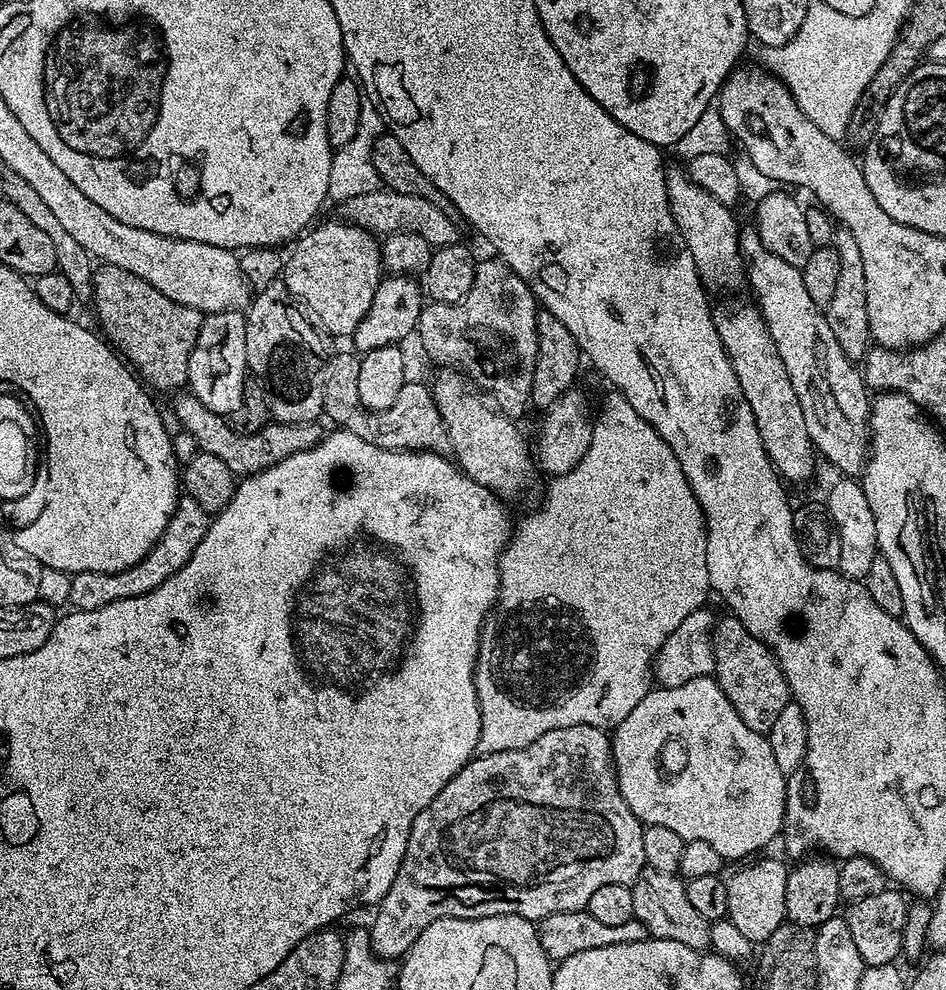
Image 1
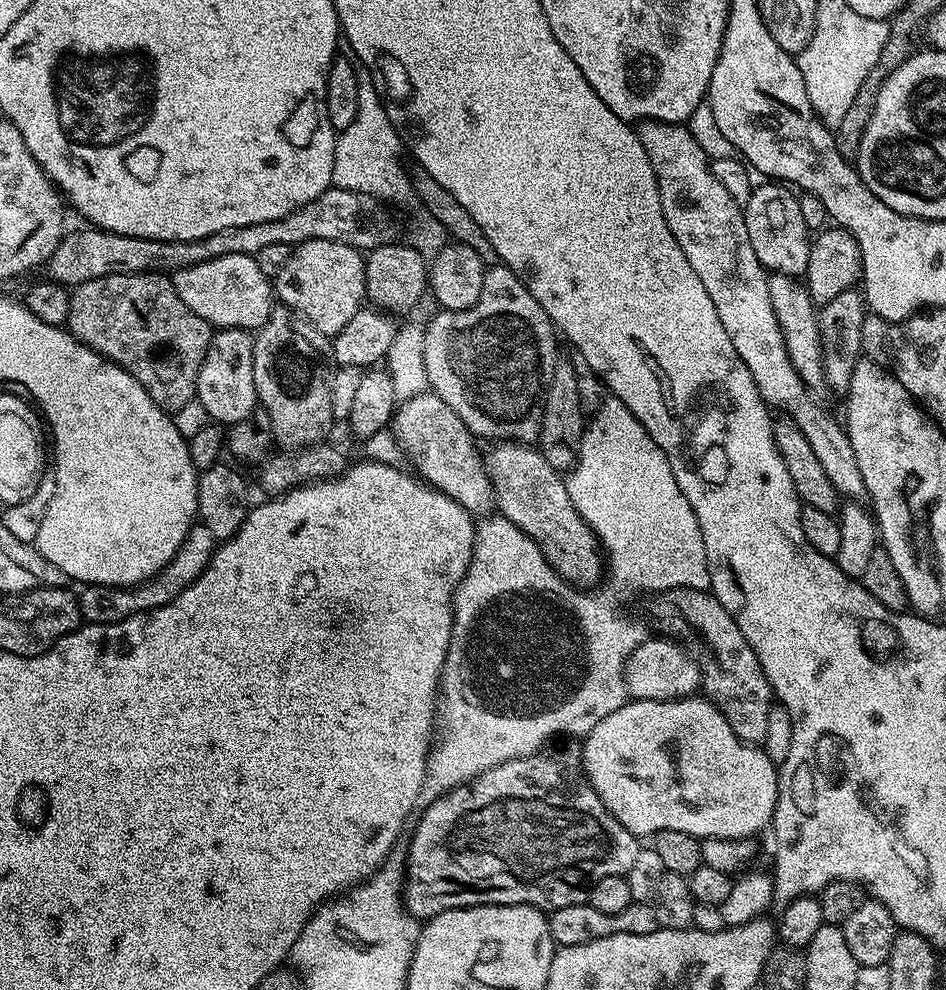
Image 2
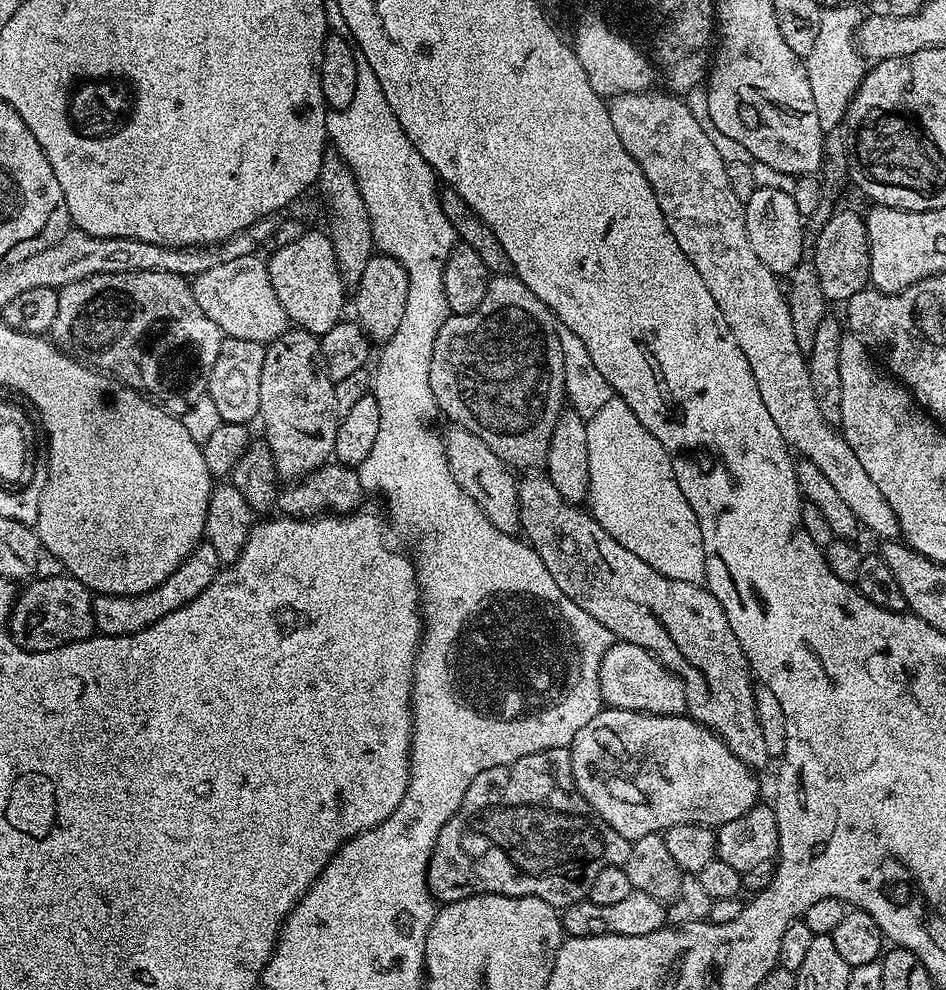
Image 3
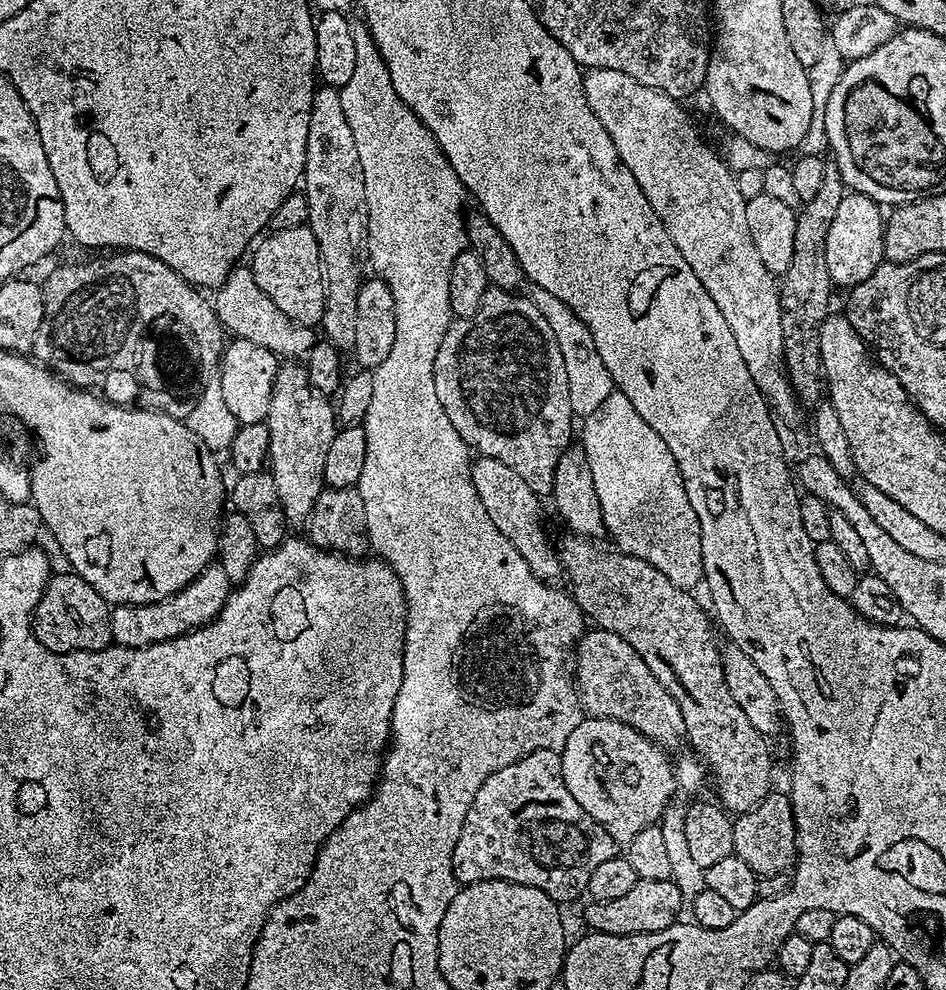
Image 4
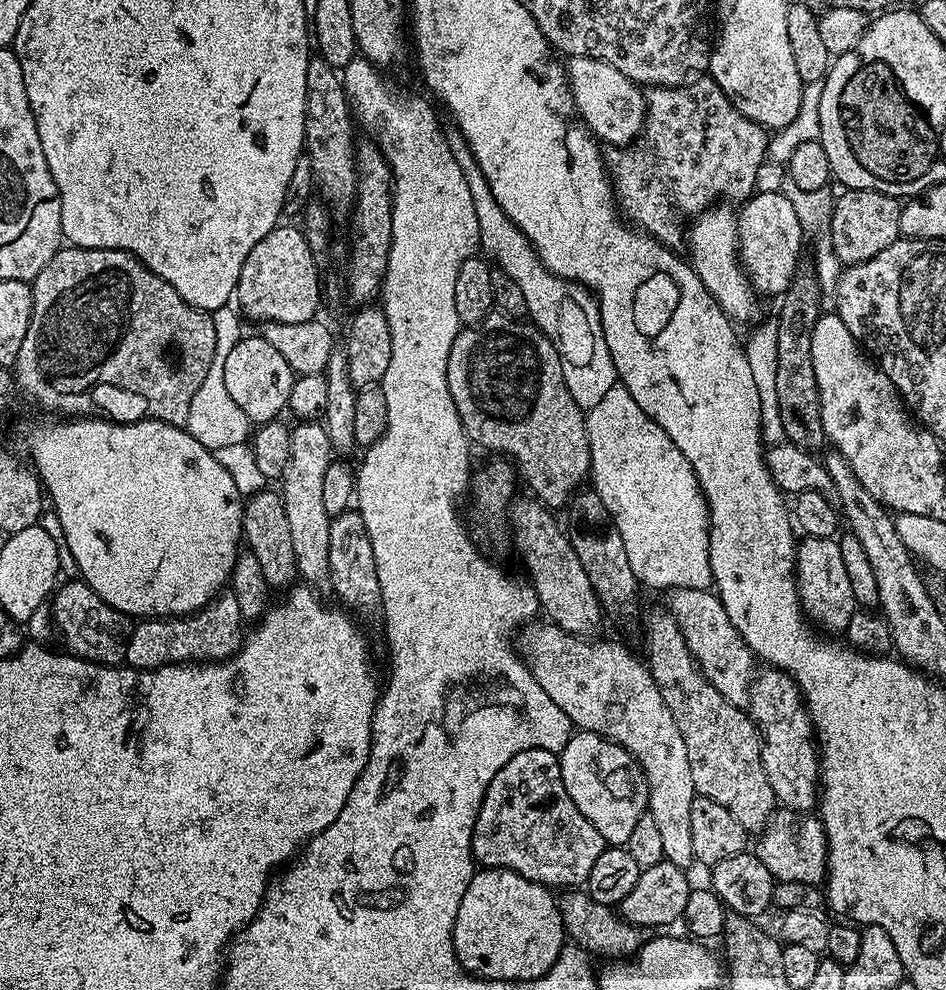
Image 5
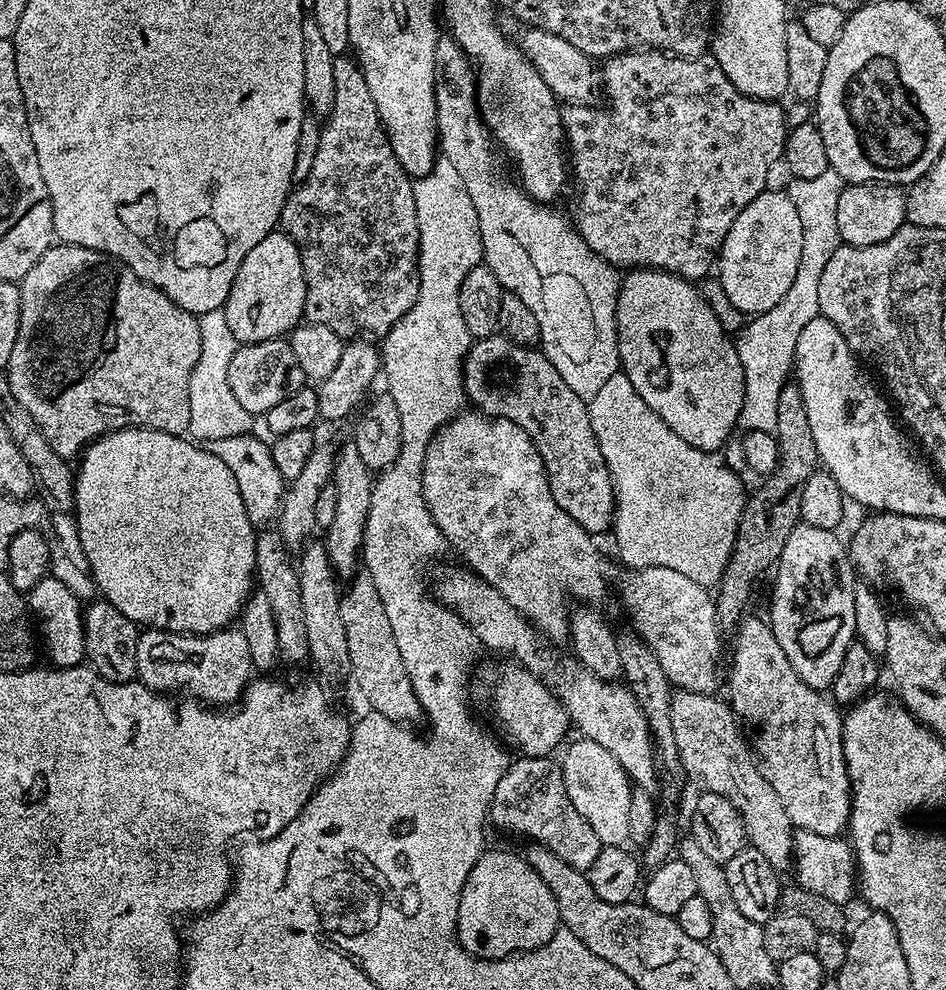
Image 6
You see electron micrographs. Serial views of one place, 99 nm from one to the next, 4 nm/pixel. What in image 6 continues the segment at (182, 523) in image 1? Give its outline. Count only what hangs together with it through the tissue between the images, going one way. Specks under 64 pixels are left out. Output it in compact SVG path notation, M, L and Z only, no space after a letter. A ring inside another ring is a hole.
M236 626L222 628L218 632L208 632L205 636L149 628L140 632L136 643L136 680L146 685L152 692L161 694L185 692L188 698L195 698L208 706L232 706L243 696L244 689L248 687L253 676L250 642L246 642L246 634L242 634Z

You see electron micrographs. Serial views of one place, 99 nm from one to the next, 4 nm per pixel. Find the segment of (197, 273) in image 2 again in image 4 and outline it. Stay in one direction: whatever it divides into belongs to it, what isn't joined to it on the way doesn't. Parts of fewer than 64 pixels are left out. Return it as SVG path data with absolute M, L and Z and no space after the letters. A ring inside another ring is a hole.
M251 267L233 268L226 282L215 289L214 307L225 333L237 340L258 342L258 346L266 346L266 350L285 361L292 362L307 357L309 350L318 343L317 333L309 325L286 318L286 314L282 314L282 310L278 310L278 306L274 306L274 302L270 302L266 294L262 294L258 282L254 282Z

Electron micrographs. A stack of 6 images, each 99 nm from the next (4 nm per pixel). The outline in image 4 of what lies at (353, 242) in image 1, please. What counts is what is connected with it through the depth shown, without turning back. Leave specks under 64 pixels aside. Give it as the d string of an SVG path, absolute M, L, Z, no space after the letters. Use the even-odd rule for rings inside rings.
M309 228L269 231L251 249L251 256L254 282L258 282L262 294L266 294L266 298L270 298L270 302L274 302L274 306L286 314L286 318L299 324L319 325L324 313L324 279L320 269L318 242Z

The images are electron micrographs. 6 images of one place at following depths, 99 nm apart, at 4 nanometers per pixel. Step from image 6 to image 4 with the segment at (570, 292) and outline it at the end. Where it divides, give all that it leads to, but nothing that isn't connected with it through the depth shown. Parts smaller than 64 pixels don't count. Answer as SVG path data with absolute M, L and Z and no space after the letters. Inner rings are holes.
M533 287L530 298L542 310L542 318L550 322L550 330L554 330L554 338L558 338L558 350L562 350L562 362L566 362L566 382L568 383L568 393L570 394L570 410L573 417L583 418L594 414L606 398L614 391L614 385L610 378L610 370L602 366L602 358L598 355L598 350L594 346L594 338L590 338L590 330L580 320L580 317L566 306L559 298L554 298L546 290Z

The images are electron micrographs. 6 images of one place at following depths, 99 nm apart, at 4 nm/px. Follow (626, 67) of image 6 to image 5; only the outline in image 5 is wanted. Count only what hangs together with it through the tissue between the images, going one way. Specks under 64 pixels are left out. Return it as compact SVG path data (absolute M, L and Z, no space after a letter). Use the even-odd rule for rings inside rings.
M711 78L689 80L679 88L649 87L646 92L644 126L639 136L631 144L608 146L602 152L621 217L666 247L679 249L679 244L681 247L686 236L684 216L695 218L701 212L709 211L717 202L744 202L756 192L758 168L769 155L768 136L769 133L761 124L746 118L746 114L732 105L730 98L722 94Z

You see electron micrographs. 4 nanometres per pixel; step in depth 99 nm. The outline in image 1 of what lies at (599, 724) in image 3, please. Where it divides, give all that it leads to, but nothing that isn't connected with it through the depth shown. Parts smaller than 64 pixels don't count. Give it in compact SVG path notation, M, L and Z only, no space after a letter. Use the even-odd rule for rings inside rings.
M715 675L693 678L691 682L685 682L682 686L673 688L653 687L646 694L646 698L642 698L642 702L638 702L638 706L634 706L634 710L630 710L630 714L626 714L626 718L622 718L622 722L616 725L610 739L612 742L612 765L616 767L618 790L622 794L622 798L626 798L626 806L630 806L630 810L639 818L641 824L666 826L670 830L674 830L674 834L678 834L686 842L690 840L710 842L710 846L714 846L714 850L718 850L718 854L728 862L755 857L760 854L755 854L755 852L762 851L775 836L777 839L781 835L784 826L786 798L788 797L788 776L782 770L778 770L778 762L774 759L774 750L770 750L767 735L750 730L750 726L746 726L746 722L742 722L742 718L738 718L738 710L734 710L730 698L726 698L726 694L722 694L722 686L718 686Z

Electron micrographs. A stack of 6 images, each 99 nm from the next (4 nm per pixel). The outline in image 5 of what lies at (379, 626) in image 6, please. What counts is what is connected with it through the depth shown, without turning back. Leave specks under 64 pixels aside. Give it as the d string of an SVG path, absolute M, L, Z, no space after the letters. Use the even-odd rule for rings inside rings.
M349 510L341 513L340 516L331 517L329 532L330 574L328 579L330 588L336 591L337 598L341 600L339 603L353 613L379 613L381 607L378 566L374 566L374 546L370 546L370 534L366 534L366 522L362 522L359 511Z

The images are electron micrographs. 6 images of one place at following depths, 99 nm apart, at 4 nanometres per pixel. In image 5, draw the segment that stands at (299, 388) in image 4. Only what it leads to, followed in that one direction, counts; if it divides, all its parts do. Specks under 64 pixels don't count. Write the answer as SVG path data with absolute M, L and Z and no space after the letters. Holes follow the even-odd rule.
M300 422L291 429L289 462L282 477L282 495L290 525L290 539L294 545L296 570L299 579L308 586L329 583L330 517L322 503L322 477L326 475L326 466L330 466L333 459L332 443L323 423Z

